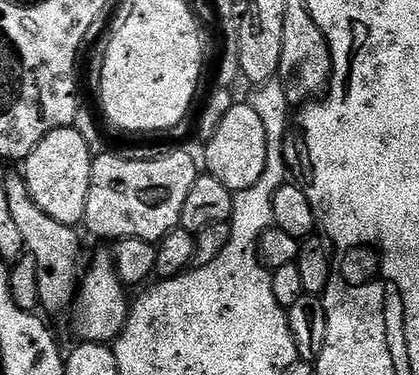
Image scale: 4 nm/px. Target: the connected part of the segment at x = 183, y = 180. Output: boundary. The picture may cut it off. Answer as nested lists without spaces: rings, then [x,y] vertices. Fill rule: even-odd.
[[[184,151],[144,160],[120,155],[105,153],[93,158],[83,226],[100,239],[159,241],[180,227],[182,205],[198,174],[196,163]]]

